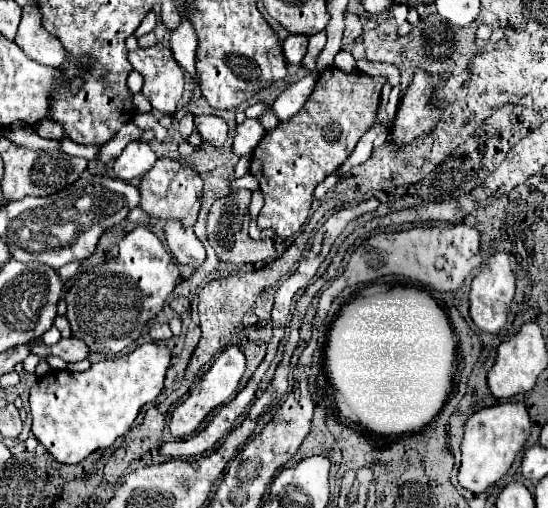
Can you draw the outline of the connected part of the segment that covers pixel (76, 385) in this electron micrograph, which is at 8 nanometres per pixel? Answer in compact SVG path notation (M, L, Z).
M141 344L131 354L101 360L81 374L49 372L31 388L33 434L57 462L79 464L97 448L109 448L131 428L141 406L161 394L169 362L171 350L167 346Z

